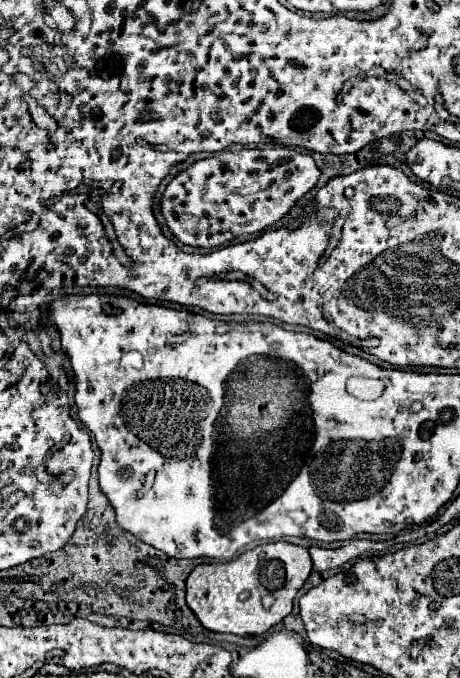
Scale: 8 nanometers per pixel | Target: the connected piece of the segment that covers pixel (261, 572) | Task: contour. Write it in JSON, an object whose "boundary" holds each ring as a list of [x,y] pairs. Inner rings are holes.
{"boundary":[[[269,542],[255,546],[253,550],[243,552],[235,560],[223,562],[223,564],[201,564],[195,566],[193,572],[187,578],[187,604],[197,616],[197,620],[213,632],[231,632],[239,636],[251,636],[251,634],[265,634],[271,626],[281,622],[285,616],[293,610],[293,598],[299,592],[299,588],[305,584],[313,570],[313,562],[309,556],[309,550],[303,546],[295,546],[289,542]],[[249,592],[247,600],[241,600],[239,594]]]}

